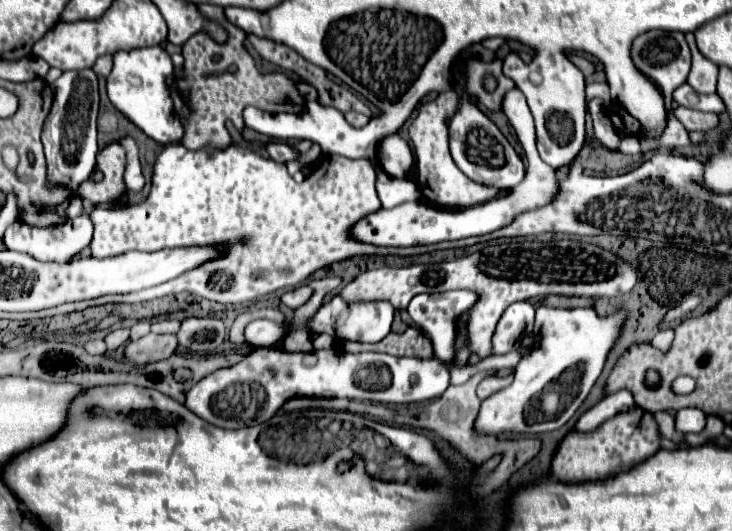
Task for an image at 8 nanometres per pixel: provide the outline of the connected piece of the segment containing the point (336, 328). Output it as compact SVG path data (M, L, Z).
M334 296L328 304L320 306L320 310L310 320L308 328L314 334L330 334L338 340L356 340L356 342L380 342L386 334L390 334L392 320L394 320L394 306L390 302L348 302L342 296Z

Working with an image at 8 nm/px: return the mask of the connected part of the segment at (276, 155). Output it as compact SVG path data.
M268 144L266 152L270 154L270 158L278 164L288 164L292 162L292 146L290 144Z

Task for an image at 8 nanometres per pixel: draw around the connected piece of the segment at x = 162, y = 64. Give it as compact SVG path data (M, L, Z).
M162 46L118 52L114 56L114 68L106 80L107 95L116 110L128 116L150 138L154 138L158 144L178 142L182 138L184 130L172 108L168 92L170 84L174 82L174 66Z

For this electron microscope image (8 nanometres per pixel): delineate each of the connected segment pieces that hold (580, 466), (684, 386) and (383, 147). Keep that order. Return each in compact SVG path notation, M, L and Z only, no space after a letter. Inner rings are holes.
M632 408L620 416L604 422L592 436L582 436L570 432L558 446L552 458L552 474L566 482L596 480L618 474L636 462L652 456L658 450L658 426L650 412L642 408Z
M684 376L684 377L678 377L674 381L674 393L684 395L689 394L692 392L696 387L696 382L693 378Z
M398 132L382 138L378 146L378 160L380 160L380 166L386 170L386 174L396 176L396 178L408 176L414 164L412 148Z

